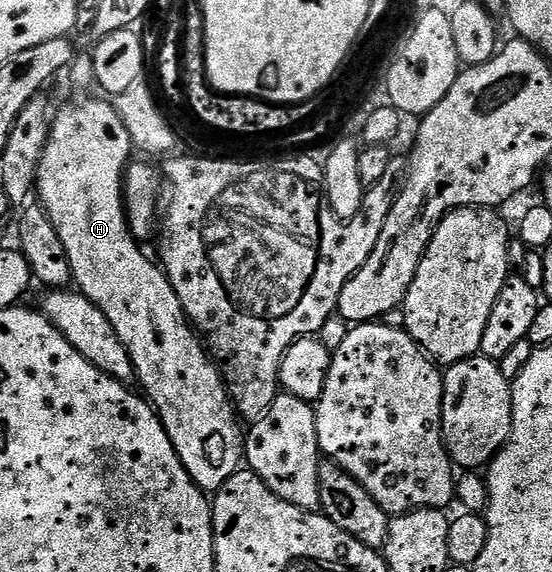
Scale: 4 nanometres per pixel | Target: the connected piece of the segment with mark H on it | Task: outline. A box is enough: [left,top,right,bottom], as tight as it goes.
[37,100,245,491]

